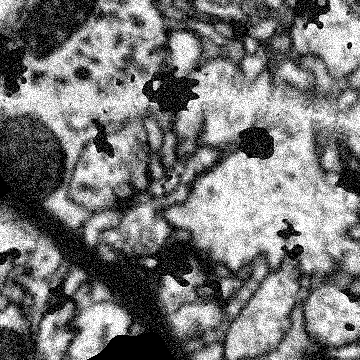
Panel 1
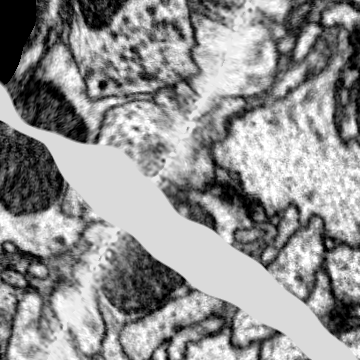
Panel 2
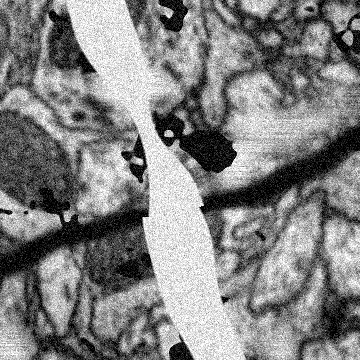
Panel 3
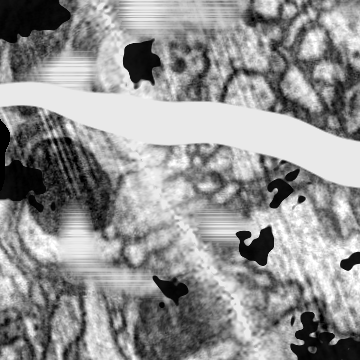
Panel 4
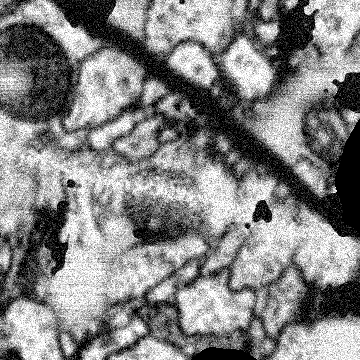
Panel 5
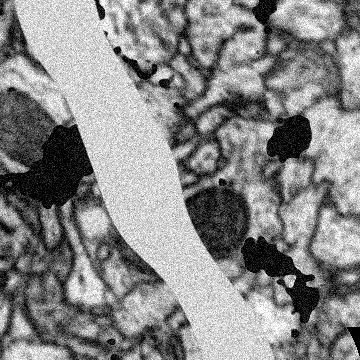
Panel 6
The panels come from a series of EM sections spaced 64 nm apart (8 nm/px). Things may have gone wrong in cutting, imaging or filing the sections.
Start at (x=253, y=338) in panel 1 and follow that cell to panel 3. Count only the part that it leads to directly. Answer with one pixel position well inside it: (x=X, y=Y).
(x=286, y=268)

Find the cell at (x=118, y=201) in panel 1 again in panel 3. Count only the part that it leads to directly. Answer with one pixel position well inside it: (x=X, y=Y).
(x=117, y=175)

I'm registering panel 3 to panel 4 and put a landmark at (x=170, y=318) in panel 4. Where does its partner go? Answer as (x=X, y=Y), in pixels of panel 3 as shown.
(x=117, y=238)

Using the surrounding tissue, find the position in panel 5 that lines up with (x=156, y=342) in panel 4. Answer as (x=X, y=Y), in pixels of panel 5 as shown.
(x=138, y=220)

